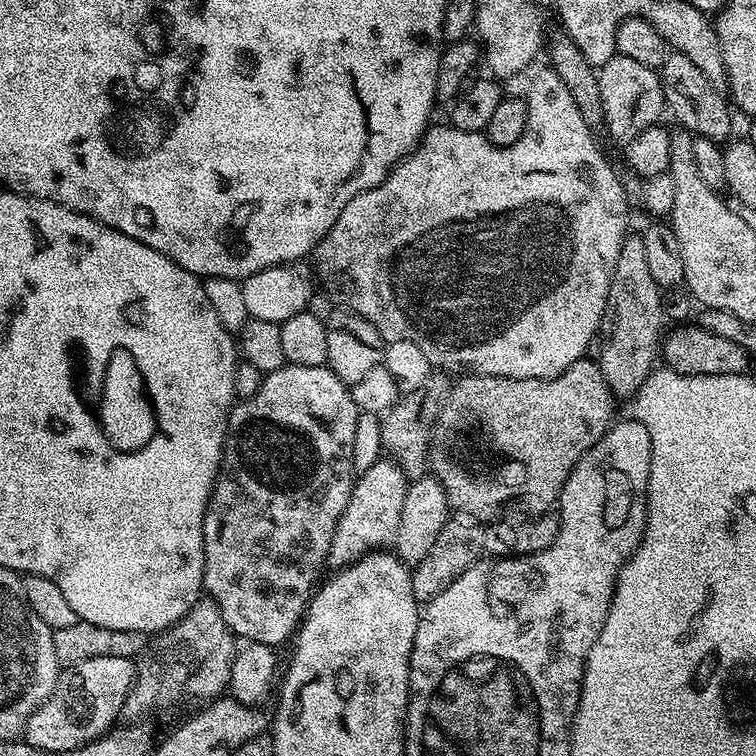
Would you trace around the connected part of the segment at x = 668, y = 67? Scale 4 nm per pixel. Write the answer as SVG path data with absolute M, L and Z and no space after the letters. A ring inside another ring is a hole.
M669 51L666 62L658 71L667 111L670 116L672 112L673 118L680 123L677 125L683 131L692 133L693 137L705 136L708 140L717 142L727 141L733 135L733 109L730 107L725 93L721 89L715 88L710 82L710 78L706 78L706 74L702 74L702 70L698 70L698 66L694 66L694 62L690 62L690 58L686 58L686 54Z

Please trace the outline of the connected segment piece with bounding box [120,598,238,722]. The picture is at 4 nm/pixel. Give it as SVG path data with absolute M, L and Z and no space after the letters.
M210 598L197 600L196 605L188 611L177 624L171 624L163 632L157 632L145 643L144 651L135 661L136 679L120 711L121 717L128 722L148 718L151 712L159 708L176 708L187 700L211 702L225 695L232 669L232 659L238 651L237 637L226 626L216 603Z

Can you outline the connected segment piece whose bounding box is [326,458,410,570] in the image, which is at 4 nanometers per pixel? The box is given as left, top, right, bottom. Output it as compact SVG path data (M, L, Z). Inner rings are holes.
M388 458L376 460L374 466L355 477L346 510L342 510L342 518L338 518L338 526L330 542L326 563L329 569L346 568L370 552L387 549L395 541L409 483L404 469Z

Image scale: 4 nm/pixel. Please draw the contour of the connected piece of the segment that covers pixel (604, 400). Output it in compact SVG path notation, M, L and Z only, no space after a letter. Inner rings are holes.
M592 358L579 360L574 362L574 366L562 370L562 374L558 374L552 380L519 380L518 378L506 378L505 376L482 376L479 374L464 374L461 376L464 377L453 388L451 385L447 389L446 395L435 413L434 427L430 433L428 446L427 471L435 476L442 486L442 490L446 492L449 509L453 513L465 512L470 514L475 520L481 522L491 522L501 519L502 514L507 513L504 511L515 500L520 500L522 507L529 508L529 513L551 513L557 507L560 491L564 489L566 478L570 478L570 470L574 470L574 466L580 461L582 454L586 454L586 450L593 448L607 434L614 423L614 417L612 417L614 397L606 378L602 374L599 363Z

